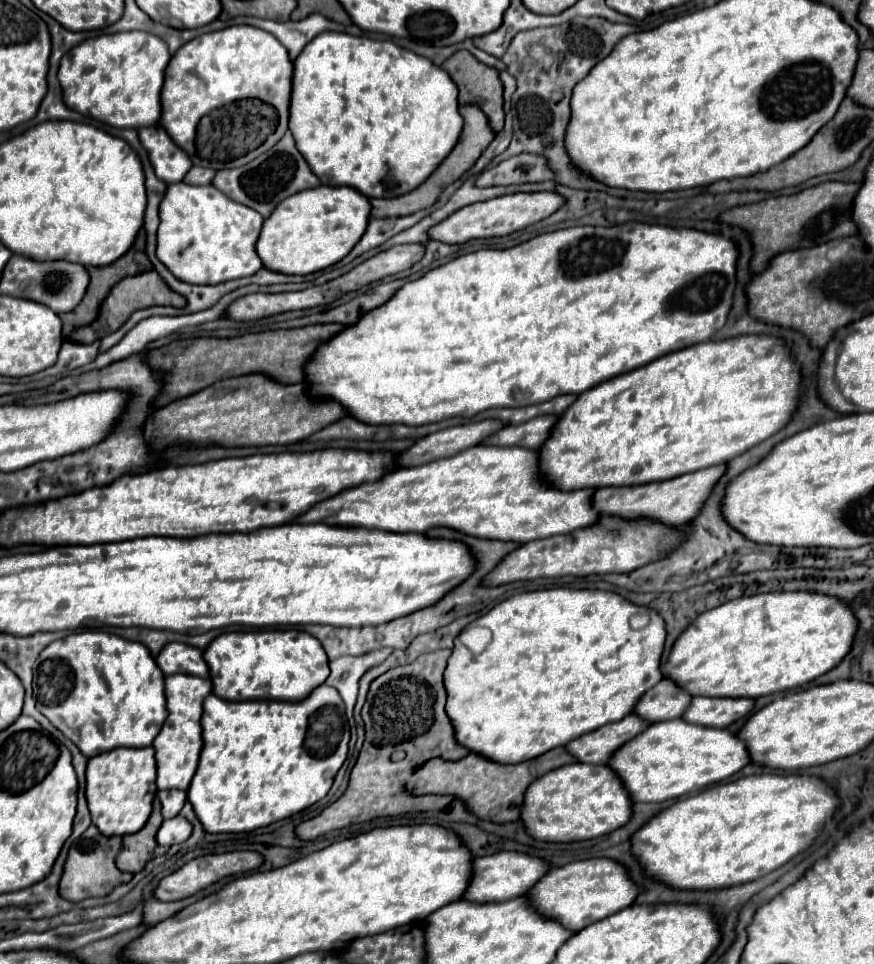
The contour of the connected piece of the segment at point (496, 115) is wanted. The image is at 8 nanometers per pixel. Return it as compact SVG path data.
M459 50L455 52L449 60L443 62L441 66L451 78L453 82L459 86L459 104L477 104L487 116L489 116L489 124L495 132L503 130L505 124L505 112L503 112L503 82L499 78L499 70L485 66L483 62L479 62L469 50Z

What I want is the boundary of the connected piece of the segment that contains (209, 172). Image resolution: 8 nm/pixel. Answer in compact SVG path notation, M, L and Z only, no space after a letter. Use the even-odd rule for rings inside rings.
M195 166L187 172L185 176L185 182L187 184L195 184L195 186L205 186L205 184L211 184L213 182L213 176L215 176L215 170L213 168L201 168L201 166Z

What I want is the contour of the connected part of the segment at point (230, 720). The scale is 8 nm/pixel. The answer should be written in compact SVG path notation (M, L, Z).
M327 684L313 690L301 702L225 702L209 694L203 702L203 752L199 768L187 790L197 818L207 832L251 832L277 820L289 818L327 796L337 770L347 758L349 726L345 706L335 688Z

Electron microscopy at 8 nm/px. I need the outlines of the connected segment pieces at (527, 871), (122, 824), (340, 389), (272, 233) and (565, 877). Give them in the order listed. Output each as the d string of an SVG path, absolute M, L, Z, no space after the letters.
M499 852L493 856L477 858L473 864L473 884L469 884L469 892L465 900L471 902L503 902L517 896L527 894L547 872L551 870L551 862L539 856L529 856L525 852Z
M115 748L93 756L87 764L87 802L93 824L105 836L123 836L141 830L151 814L155 798L155 750L153 748Z
M633 220L611 228L573 226L573 228L535 236L507 250L485 248L479 252L463 254L455 260L449 260L443 266L429 270L419 280L407 282L403 288L395 292L395 296L387 304L367 312L357 324L339 332L333 340L329 340L329 344L323 344L323 348L317 352L317 360L309 364L307 378L313 384L313 388L317 388L317 392L325 392L325 396L335 396L335 400L341 400L341 404L349 408L351 416L367 424L421 426L451 416L471 418L487 408L501 408L501 406L517 408L517 406L547 402L561 394L581 394L589 388L595 388L601 382L607 382L615 376L641 368L665 354L683 350L699 342L707 342L719 328L723 328L729 310L733 306L733 290L737 284L735 278L737 260L739 260L737 244L719 232L673 228L673 226L633 222Z
M317 186L289 196L261 230L257 252L265 268L285 274L311 274L343 260L361 240L371 218L371 202L349 186Z
M591 858L553 868L553 872L549 872L549 876L545 876L545 880L533 888L529 898L541 914L559 920L563 926L579 932L585 926L631 906L641 892L643 886L631 880L631 874L623 864L611 858Z

